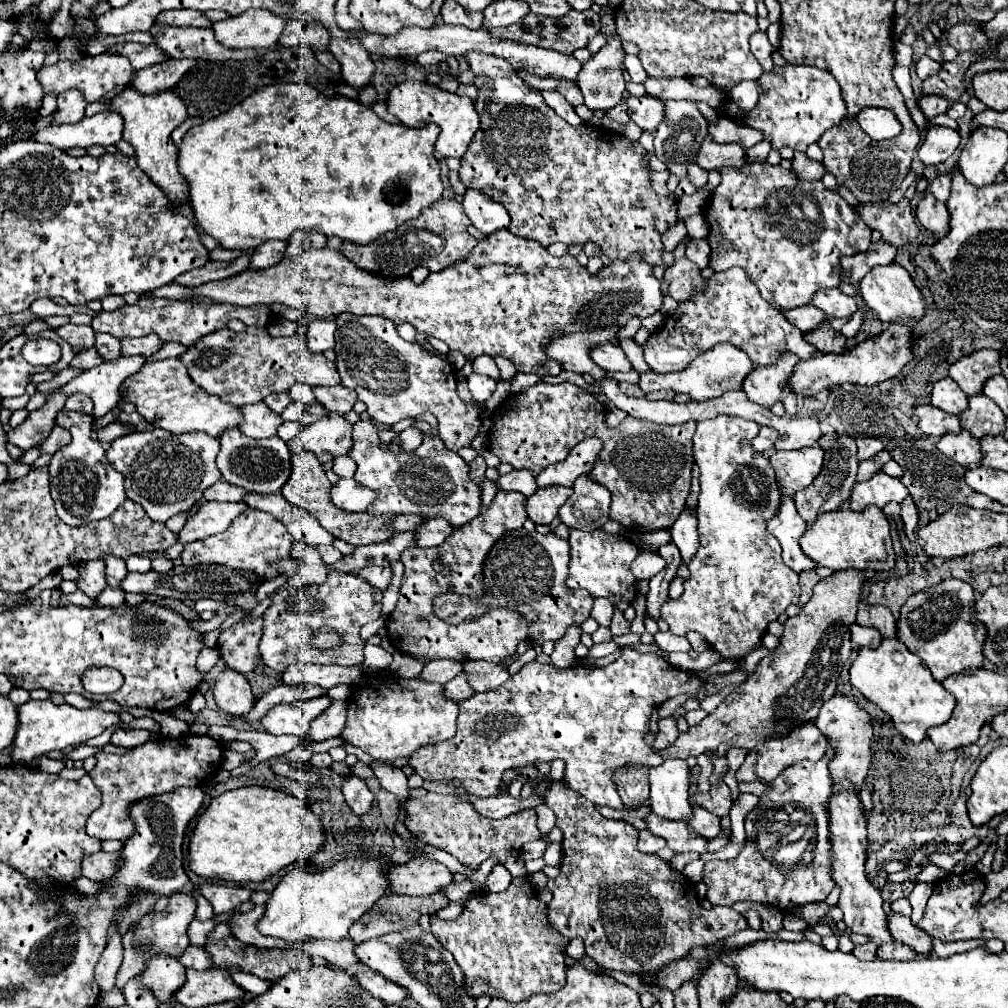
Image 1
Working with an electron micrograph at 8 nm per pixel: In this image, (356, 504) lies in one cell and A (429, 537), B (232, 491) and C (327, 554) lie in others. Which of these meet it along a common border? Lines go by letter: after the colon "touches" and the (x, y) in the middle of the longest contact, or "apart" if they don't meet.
A: apart
B: apart
C: apart

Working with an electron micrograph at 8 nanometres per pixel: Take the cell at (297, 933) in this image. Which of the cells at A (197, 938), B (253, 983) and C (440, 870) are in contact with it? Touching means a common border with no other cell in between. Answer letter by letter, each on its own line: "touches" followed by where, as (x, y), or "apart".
A: apart
B: apart
C: touches (388, 877)

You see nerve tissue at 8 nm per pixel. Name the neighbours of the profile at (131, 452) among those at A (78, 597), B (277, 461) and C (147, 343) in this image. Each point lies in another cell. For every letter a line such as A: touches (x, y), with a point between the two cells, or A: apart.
A: apart
B: touches (216, 459)
C: apart

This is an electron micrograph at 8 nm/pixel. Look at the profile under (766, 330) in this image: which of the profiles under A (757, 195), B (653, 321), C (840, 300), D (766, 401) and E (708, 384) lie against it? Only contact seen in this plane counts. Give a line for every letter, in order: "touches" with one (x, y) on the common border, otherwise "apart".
A: touches (752, 282)
B: touches (660, 327)
C: apart
D: touches (779, 358)
E: touches (706, 351)

